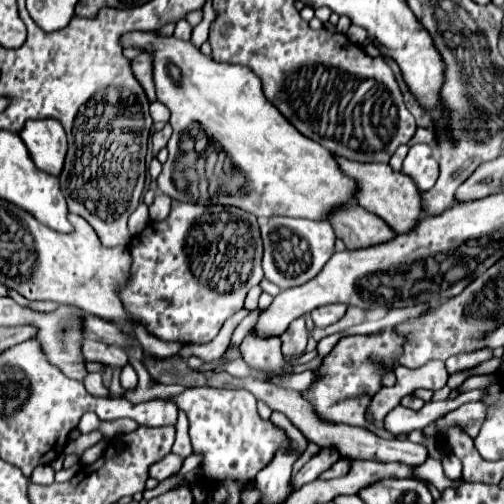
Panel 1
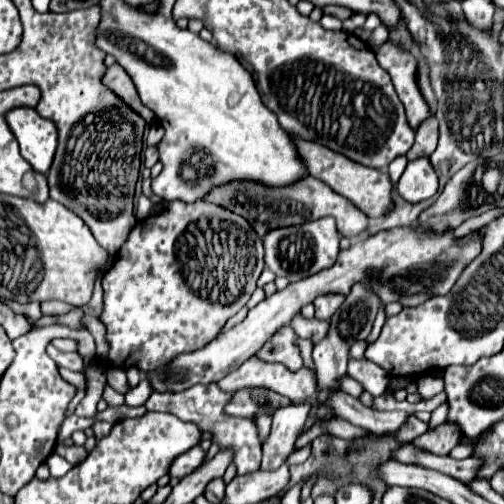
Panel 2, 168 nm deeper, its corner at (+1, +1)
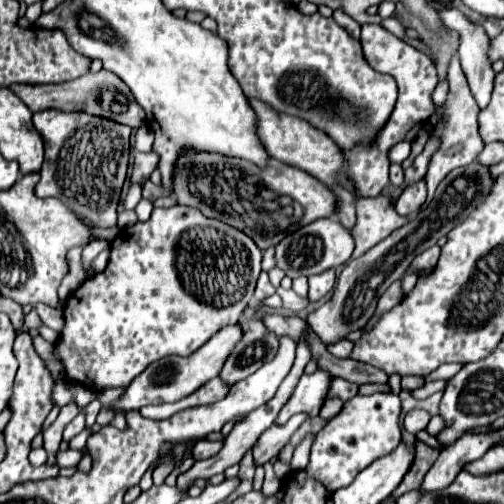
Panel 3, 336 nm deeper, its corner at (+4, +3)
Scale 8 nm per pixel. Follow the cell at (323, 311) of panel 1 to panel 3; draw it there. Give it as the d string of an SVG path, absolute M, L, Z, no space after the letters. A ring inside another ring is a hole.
M326 270L326 272L320 272L312 278L308 278L308 300L316 302L322 296L326 296L334 288L334 282L336 282L334 270Z

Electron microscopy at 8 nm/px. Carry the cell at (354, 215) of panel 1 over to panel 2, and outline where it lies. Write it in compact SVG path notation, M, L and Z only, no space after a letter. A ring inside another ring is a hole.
M305 176L303 180L299 180L299 184L293 184L293 188L261 188L259 184L251 182L235 182L213 190L207 196L207 200L231 208L233 212L247 218L255 228L255 232L259 234L259 238L263 238L271 228L303 224L325 216L333 216L337 220L337 228L345 238L357 238L369 226L369 218L357 206L353 206L347 198L339 196L337 192L331 192L331 188L325 182L313 176Z

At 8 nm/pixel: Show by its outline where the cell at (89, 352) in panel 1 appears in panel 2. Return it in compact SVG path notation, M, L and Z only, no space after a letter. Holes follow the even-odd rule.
M55 338L51 344L61 352L77 352L79 350L79 342L71 340L71 338Z

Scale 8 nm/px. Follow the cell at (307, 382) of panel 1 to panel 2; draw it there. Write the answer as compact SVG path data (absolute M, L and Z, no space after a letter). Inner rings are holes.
M349 374L341 376L341 380L339 380L339 386L341 386L345 392L353 394L353 396L359 396L359 394L363 392L363 386L361 386L357 380L353 380Z

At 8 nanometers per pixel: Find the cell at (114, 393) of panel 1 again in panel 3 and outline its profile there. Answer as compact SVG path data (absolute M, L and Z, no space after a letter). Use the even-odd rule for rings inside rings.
M96 399L84 408L86 427L90 428L96 422L98 413L102 408L101 403Z

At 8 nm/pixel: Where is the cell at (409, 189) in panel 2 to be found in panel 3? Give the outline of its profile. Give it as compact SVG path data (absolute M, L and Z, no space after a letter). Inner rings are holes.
M416 182L416 186L408 186L408 190L404 190L404 194L398 198L394 210L400 216L414 216L422 204L426 202L426 186L424 182Z

